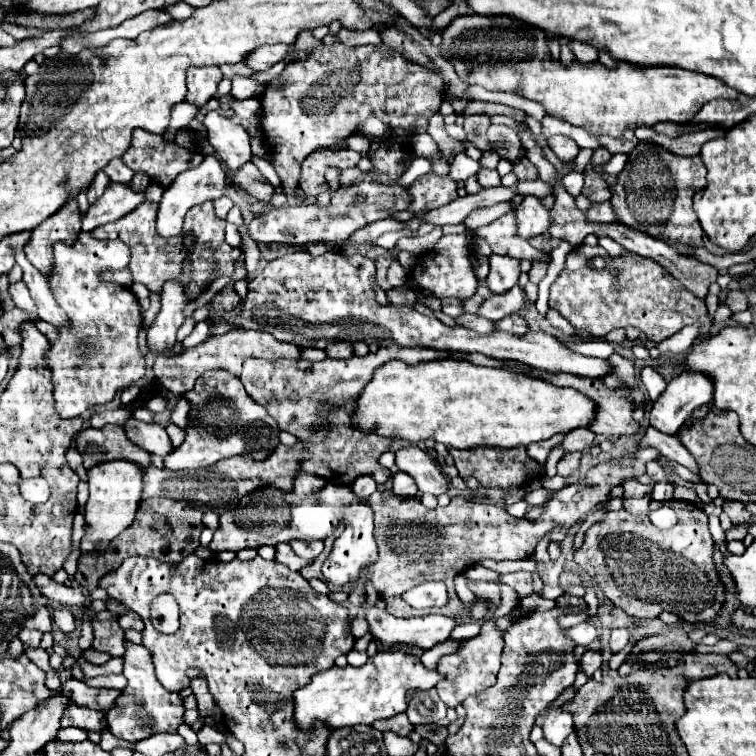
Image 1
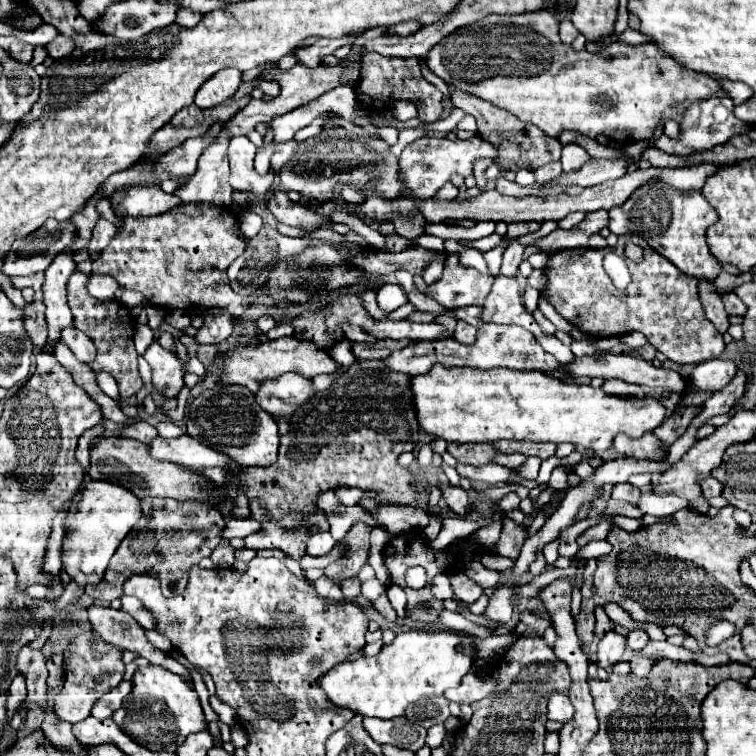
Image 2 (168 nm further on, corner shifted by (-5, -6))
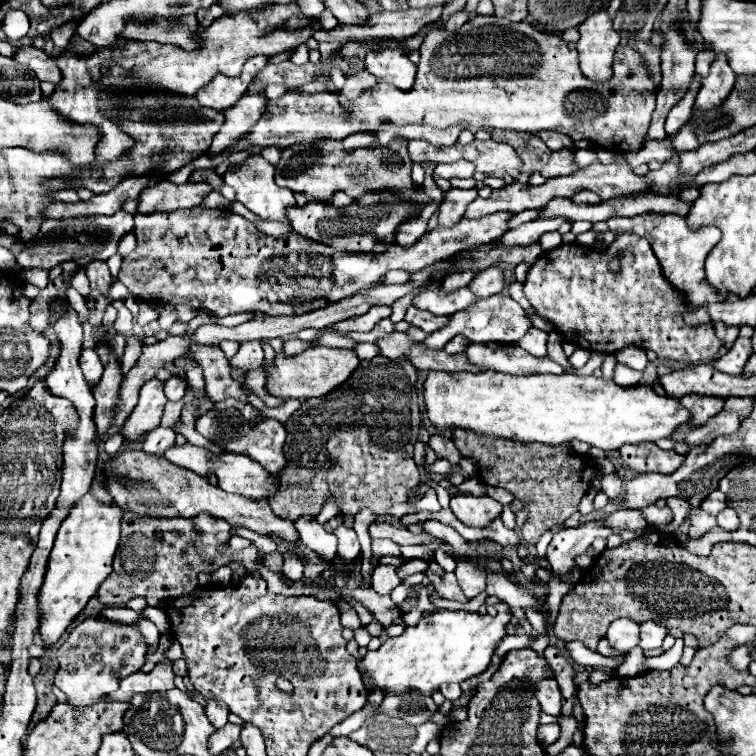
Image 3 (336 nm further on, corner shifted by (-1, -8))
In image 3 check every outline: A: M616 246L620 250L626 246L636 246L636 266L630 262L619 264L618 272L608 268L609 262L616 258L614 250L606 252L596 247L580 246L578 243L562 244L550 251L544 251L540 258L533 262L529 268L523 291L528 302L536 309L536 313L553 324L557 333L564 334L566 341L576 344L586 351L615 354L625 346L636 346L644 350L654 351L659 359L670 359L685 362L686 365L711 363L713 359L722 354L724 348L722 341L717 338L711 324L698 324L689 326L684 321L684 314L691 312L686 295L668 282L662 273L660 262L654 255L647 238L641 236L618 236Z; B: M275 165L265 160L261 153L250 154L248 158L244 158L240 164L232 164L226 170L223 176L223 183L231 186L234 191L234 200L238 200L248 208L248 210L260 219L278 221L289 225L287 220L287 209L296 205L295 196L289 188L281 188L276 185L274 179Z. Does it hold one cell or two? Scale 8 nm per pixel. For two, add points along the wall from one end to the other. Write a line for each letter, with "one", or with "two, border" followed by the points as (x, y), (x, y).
A: one
B: one

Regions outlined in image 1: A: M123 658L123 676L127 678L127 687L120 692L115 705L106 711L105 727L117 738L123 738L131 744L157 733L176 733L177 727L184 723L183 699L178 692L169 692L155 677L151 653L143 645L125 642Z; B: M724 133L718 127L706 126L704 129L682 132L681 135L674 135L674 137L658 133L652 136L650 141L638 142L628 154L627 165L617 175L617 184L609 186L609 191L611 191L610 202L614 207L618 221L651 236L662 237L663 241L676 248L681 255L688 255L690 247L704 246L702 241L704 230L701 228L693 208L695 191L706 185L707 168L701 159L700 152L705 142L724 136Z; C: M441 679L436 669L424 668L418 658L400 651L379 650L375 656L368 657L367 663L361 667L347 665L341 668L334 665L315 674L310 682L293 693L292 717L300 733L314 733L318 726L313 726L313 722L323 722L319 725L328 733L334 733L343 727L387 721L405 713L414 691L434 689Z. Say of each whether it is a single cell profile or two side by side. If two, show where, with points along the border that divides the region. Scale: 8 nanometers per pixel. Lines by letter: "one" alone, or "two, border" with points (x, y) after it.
A: one
B: two, border (650, 142), (661, 145), (679, 155), (699, 155)
C: one

